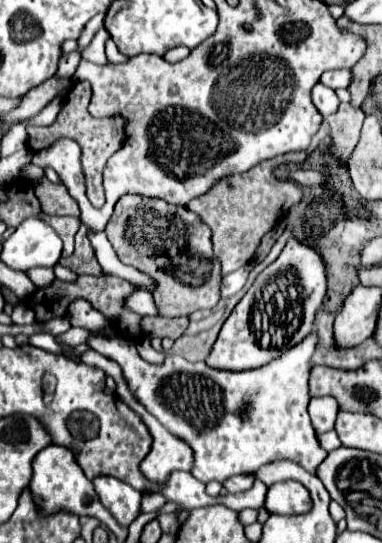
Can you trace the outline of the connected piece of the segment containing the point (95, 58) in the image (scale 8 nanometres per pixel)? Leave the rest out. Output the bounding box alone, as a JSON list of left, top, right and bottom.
[81,28,109,64]

